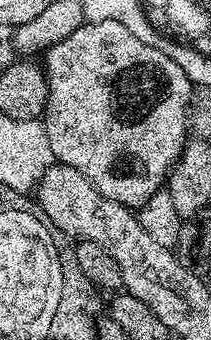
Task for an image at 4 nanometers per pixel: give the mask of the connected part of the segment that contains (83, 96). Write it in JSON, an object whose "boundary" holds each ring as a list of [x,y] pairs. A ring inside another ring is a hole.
{"boundary":[[[115,20],[86,21],[85,25],[75,28],[75,32],[71,32],[71,36],[67,36],[67,40],[59,40],[59,44],[44,51],[43,65],[49,85],[43,121],[53,149],[54,159],[60,165],[70,166],[83,172],[83,176],[87,176],[87,180],[91,180],[91,184],[96,190],[103,196],[107,196],[107,200],[115,200],[130,208],[144,206],[152,194],[157,193],[166,185],[170,170],[173,169],[173,165],[177,163],[185,148],[189,130],[189,104],[193,101],[195,89],[193,83],[189,81],[187,72],[183,72],[183,68],[179,68],[179,64],[175,64],[175,60],[171,60],[171,56],[163,56],[163,52],[159,52],[159,48],[151,48],[151,44],[143,44],[143,40],[139,40],[139,36],[135,36],[131,32],[131,28],[123,28],[123,24],[119,24]]]}

